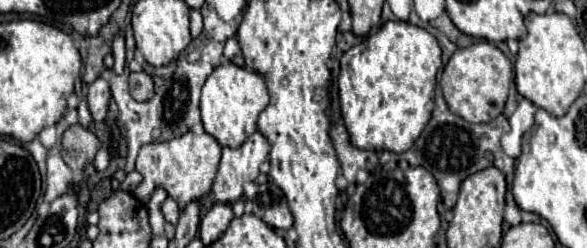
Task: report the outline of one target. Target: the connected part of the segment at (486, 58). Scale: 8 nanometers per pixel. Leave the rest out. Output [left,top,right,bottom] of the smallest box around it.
[440,41,514,123]

